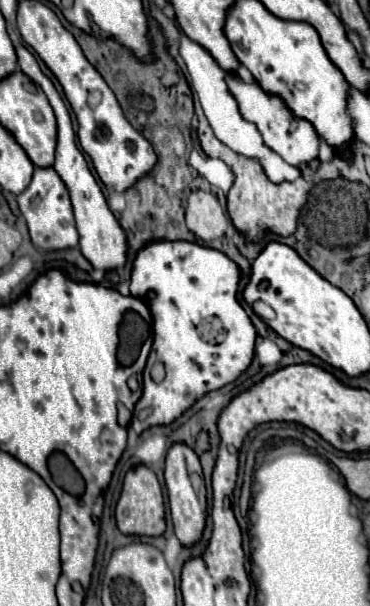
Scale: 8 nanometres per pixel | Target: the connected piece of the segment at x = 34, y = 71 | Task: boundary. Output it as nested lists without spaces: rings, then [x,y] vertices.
[[[17,47],[17,57],[19,57],[19,69],[35,83],[43,89],[43,93],[47,95],[55,117],[57,117],[57,151],[55,151],[55,165],[53,169],[59,173],[61,181],[65,183],[65,187],[69,189],[71,195],[71,205],[73,205],[73,213],[75,213],[75,223],[77,223],[77,231],[79,231],[79,247],[81,253],[85,255],[85,259],[101,271],[113,271],[119,267],[125,267],[127,263],[127,235],[123,231],[123,227],[119,225],[119,221],[115,219],[115,215],[109,211],[107,201],[101,193],[101,187],[97,185],[95,177],[91,175],[87,161],[83,157],[83,153],[77,149],[75,145],[75,133],[71,127],[71,119],[67,113],[67,107],[63,103],[63,99],[59,97],[57,89],[53,87],[53,83],[41,73],[37,59],[25,49],[25,47]]]

